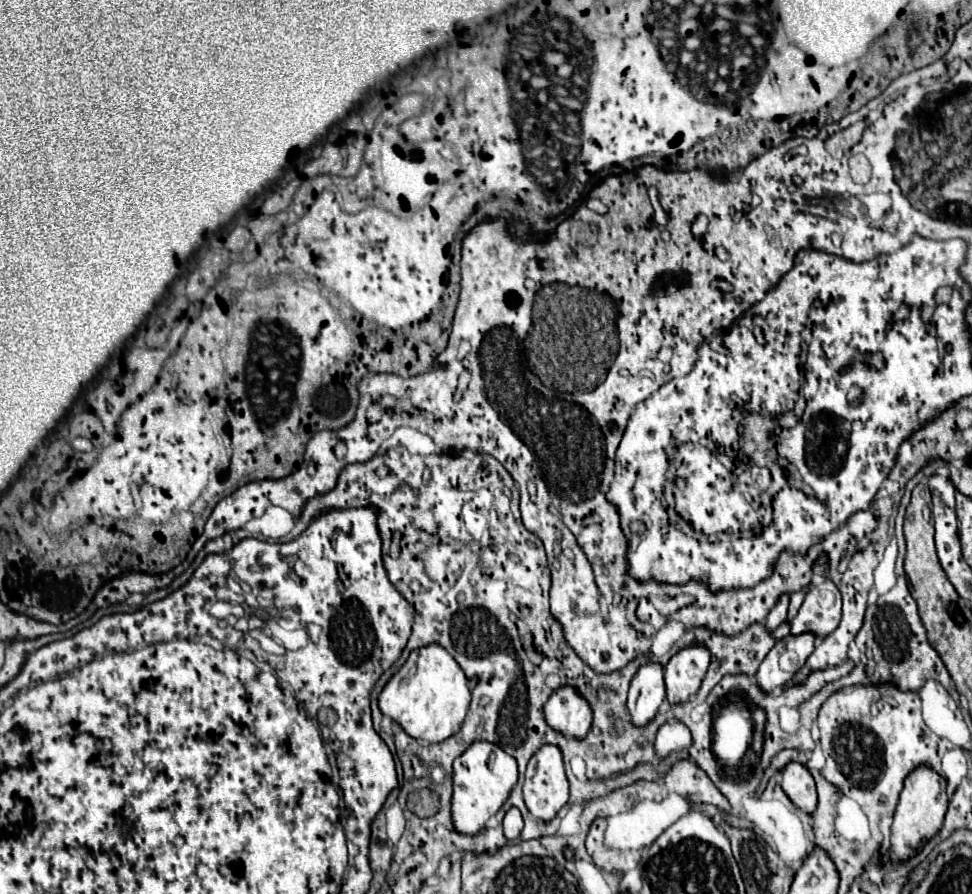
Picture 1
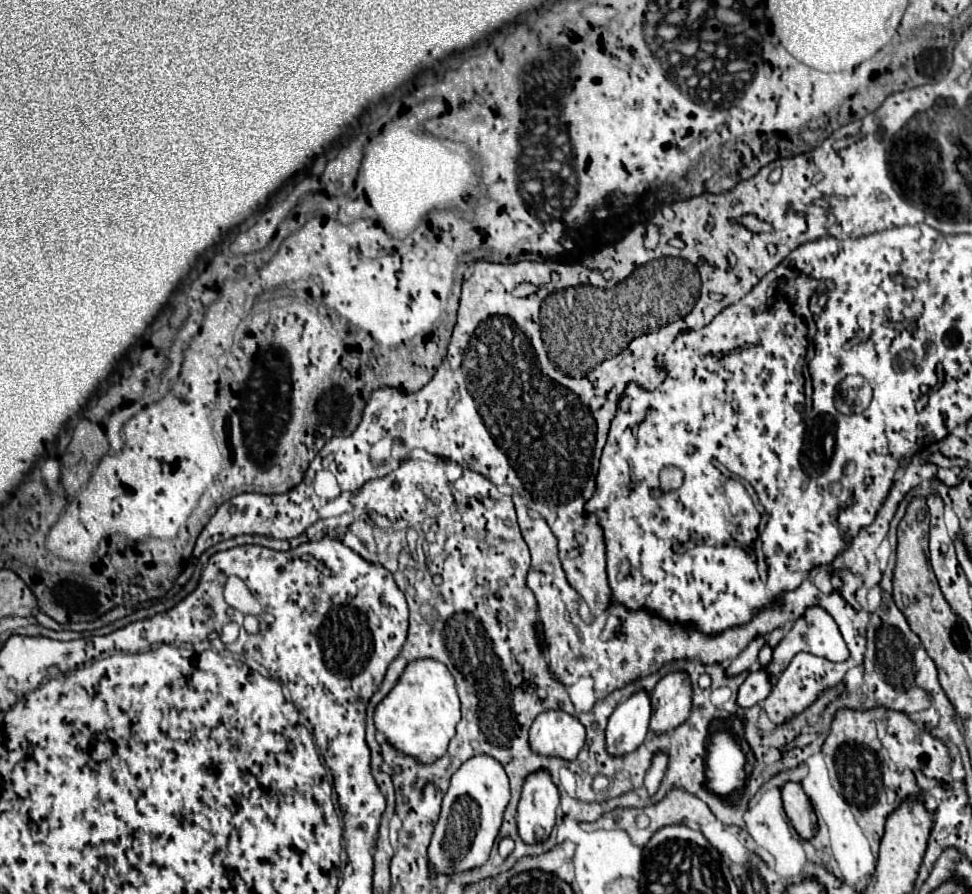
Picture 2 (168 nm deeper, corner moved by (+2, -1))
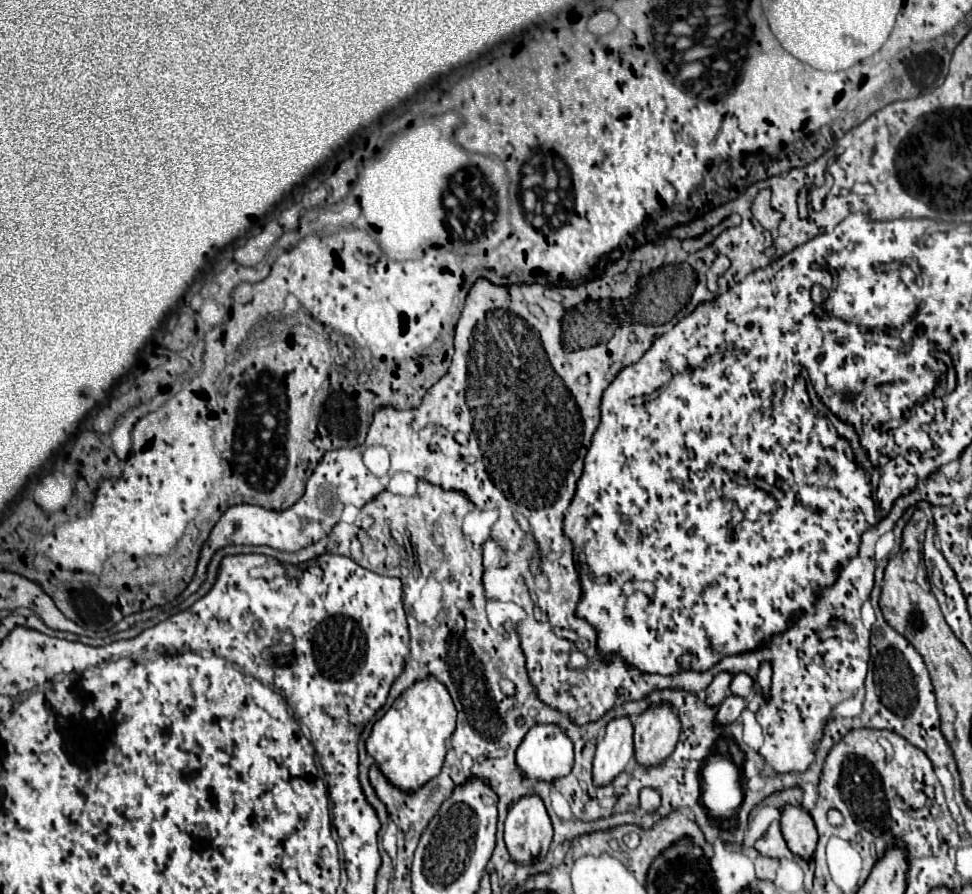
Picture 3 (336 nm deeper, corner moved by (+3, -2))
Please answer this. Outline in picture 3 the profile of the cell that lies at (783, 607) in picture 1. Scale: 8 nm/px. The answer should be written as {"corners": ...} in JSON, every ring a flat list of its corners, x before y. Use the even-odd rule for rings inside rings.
{"corners":[[719,672,715,678,713,678,713,682,707,686,707,704,709,706,717,706,717,704,721,704,721,700,729,694,729,684,731,684,731,680,733,680,733,674,729,674,729,672]]}

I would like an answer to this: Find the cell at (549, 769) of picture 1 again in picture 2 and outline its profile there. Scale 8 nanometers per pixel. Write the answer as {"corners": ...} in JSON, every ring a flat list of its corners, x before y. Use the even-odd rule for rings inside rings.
{"corners":[[536,771,534,775,528,775,516,813,520,839,528,845,548,839,556,823,554,819,558,805,560,795,550,775,546,771]]}

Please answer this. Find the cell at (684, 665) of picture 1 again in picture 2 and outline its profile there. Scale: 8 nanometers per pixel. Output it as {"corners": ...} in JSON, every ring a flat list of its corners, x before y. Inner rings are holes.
{"corners":[[682,671,668,673,658,681,654,691,650,693,652,733,674,731,688,719,690,703,692,703,692,687,684,679,688,677]]}

